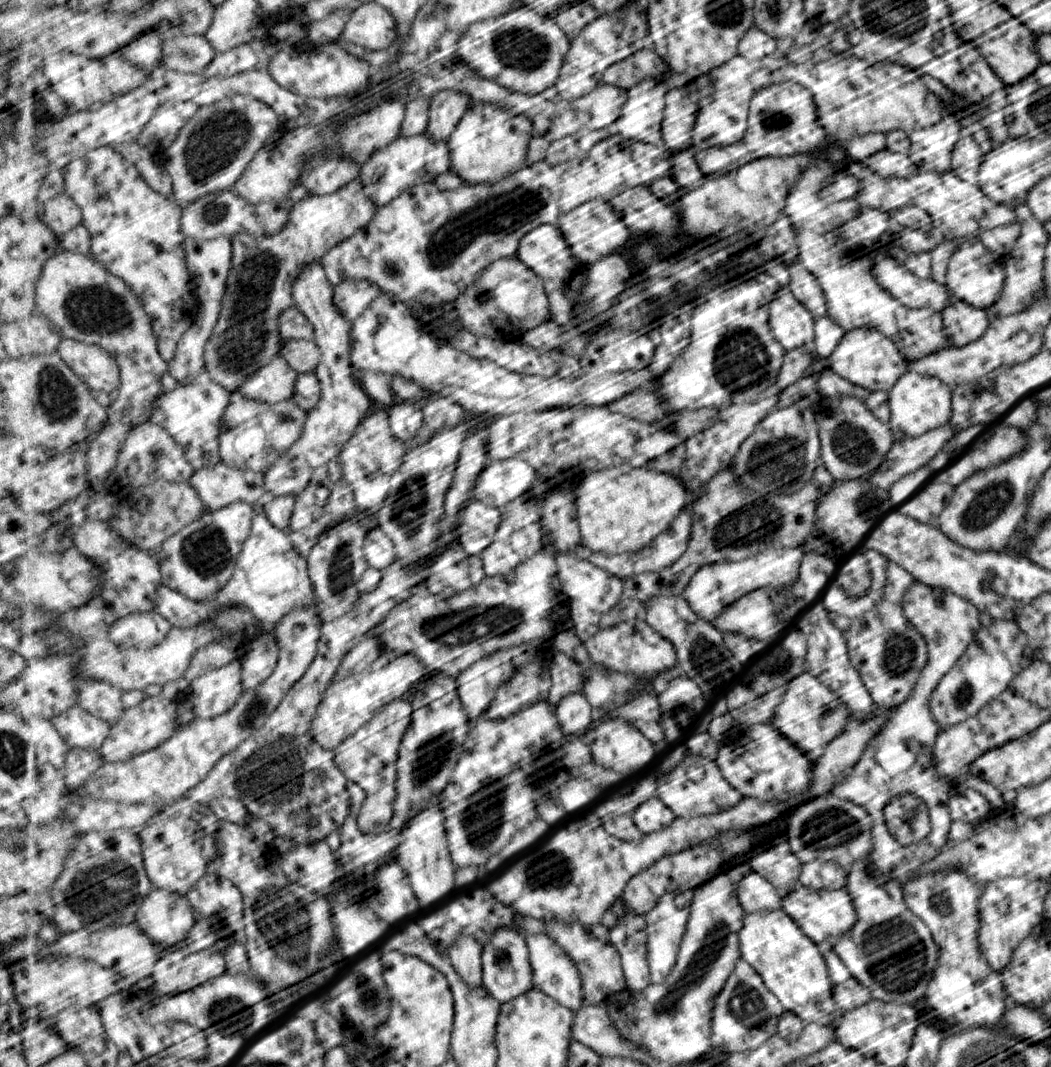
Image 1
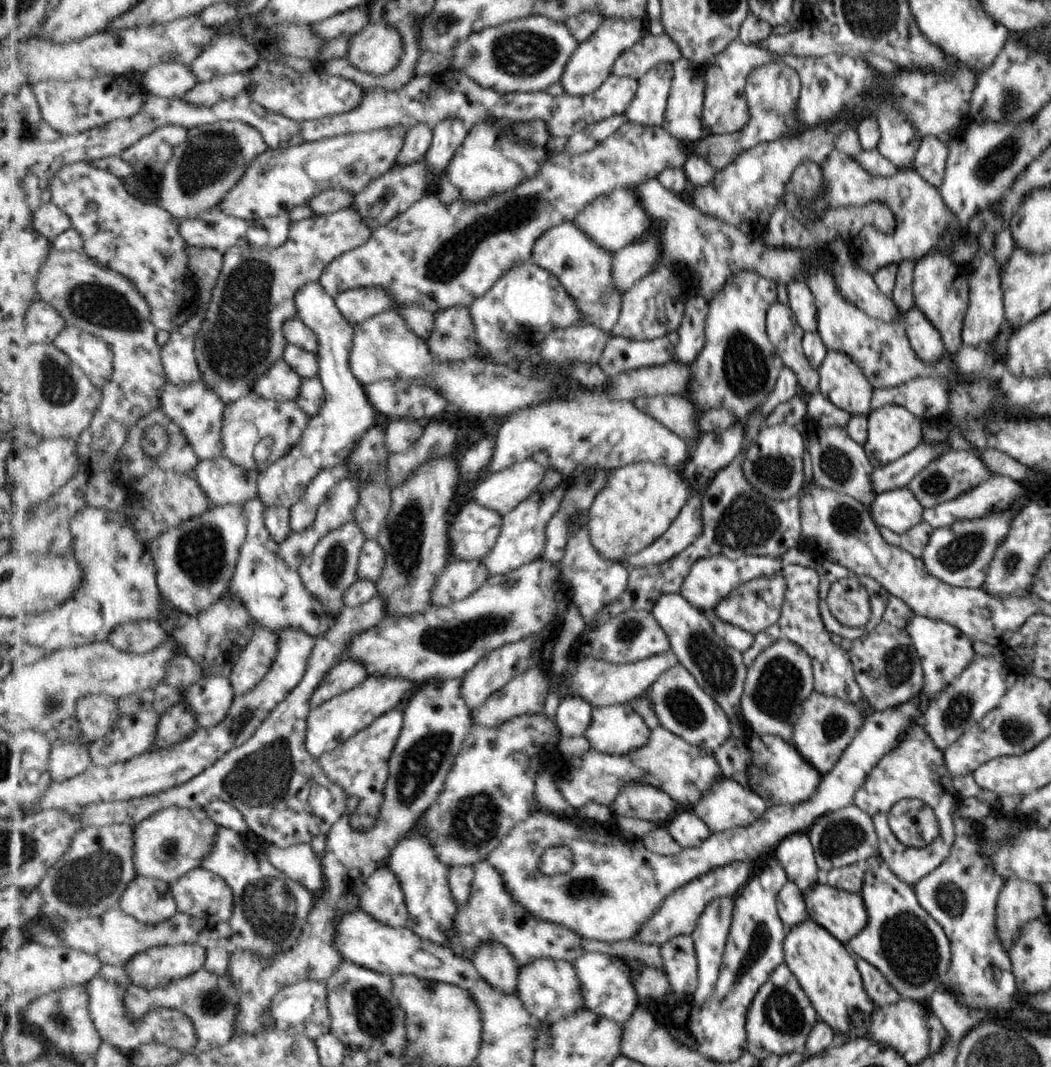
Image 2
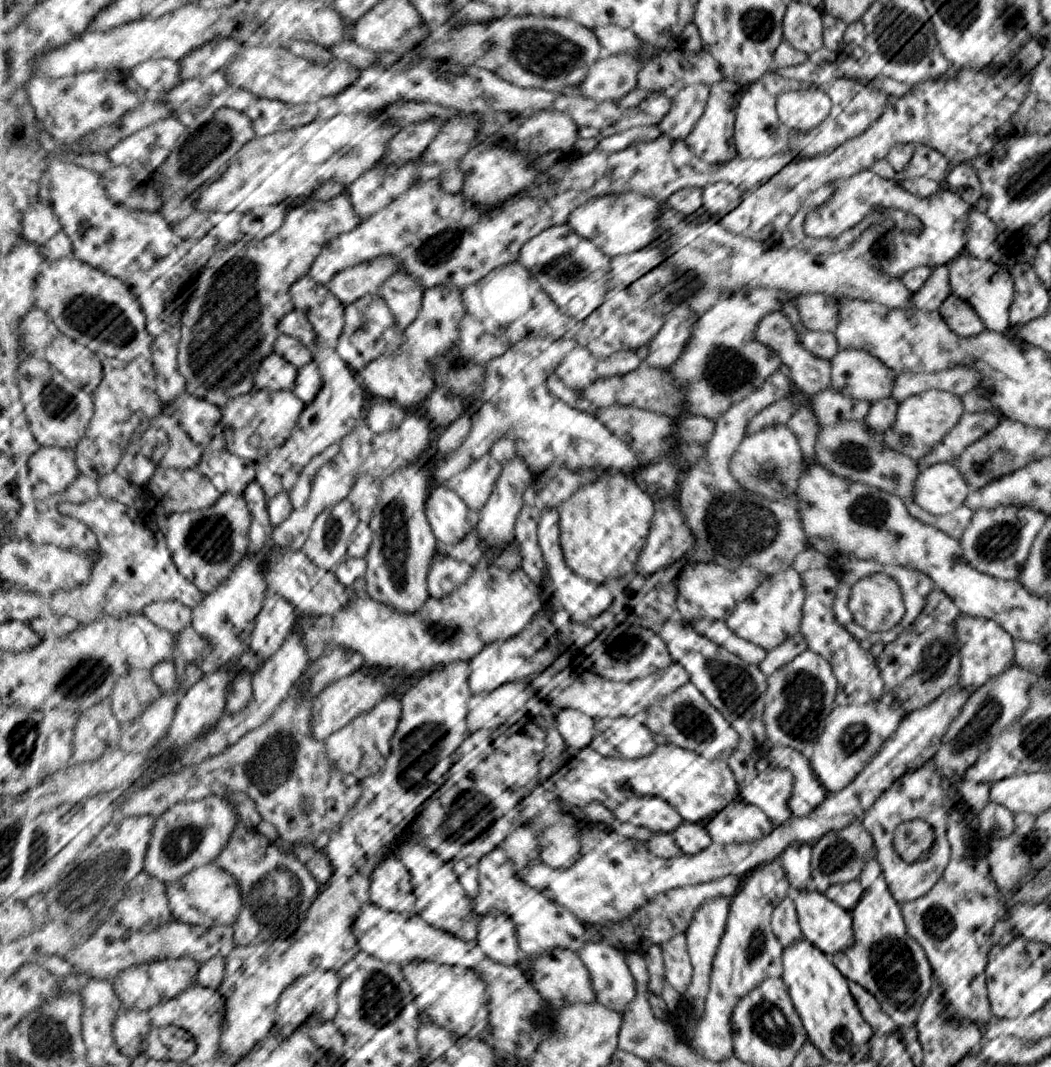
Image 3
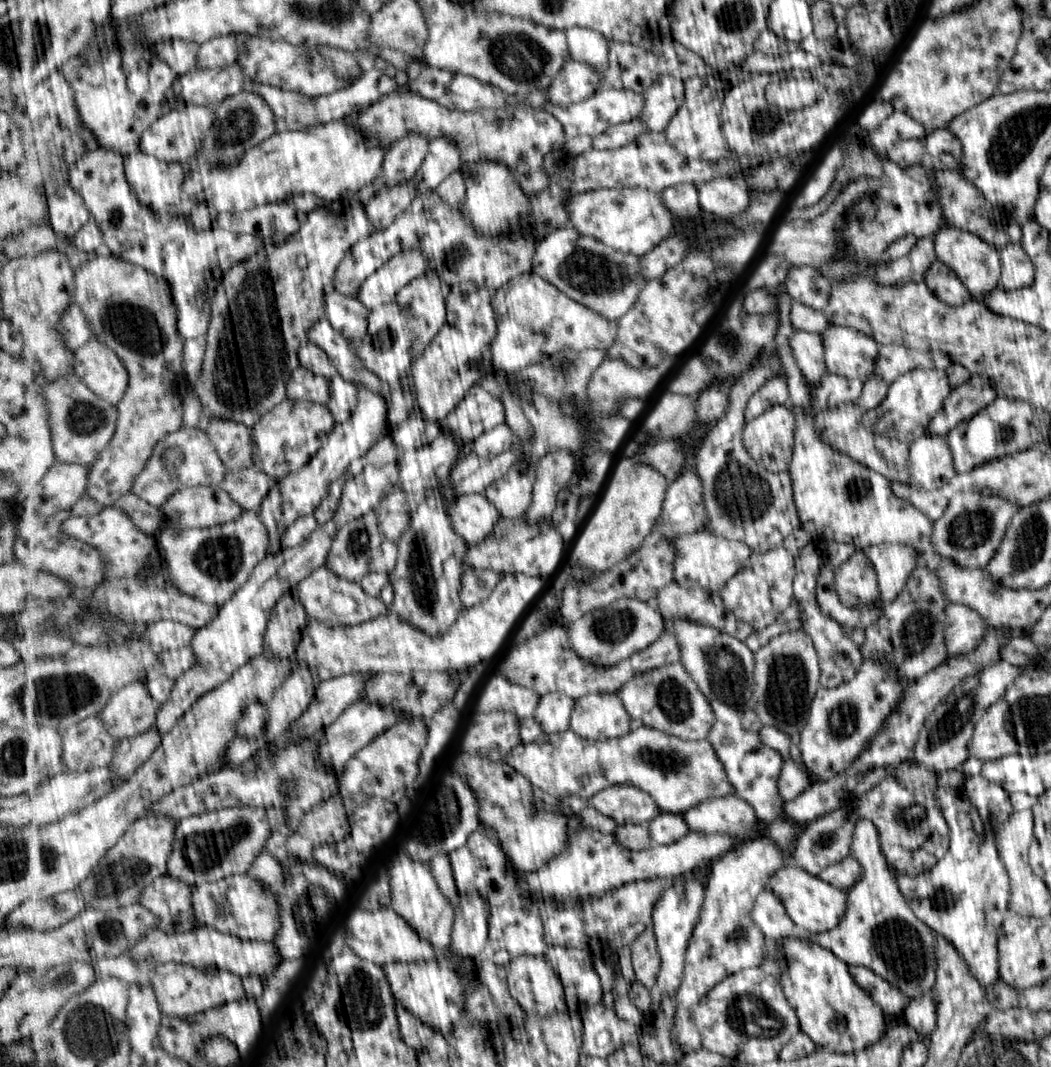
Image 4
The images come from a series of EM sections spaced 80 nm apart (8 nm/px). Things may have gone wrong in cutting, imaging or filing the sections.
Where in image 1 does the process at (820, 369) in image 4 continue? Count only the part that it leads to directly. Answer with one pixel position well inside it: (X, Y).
(791, 322)

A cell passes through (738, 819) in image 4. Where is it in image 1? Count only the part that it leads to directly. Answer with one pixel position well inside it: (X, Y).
(696, 788)

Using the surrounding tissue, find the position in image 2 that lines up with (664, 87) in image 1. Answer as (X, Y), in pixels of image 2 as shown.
(670, 75)

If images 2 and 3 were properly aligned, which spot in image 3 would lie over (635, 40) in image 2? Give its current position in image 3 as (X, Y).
(668, 57)

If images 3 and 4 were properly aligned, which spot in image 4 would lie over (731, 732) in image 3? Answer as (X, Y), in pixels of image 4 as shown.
(710, 712)

